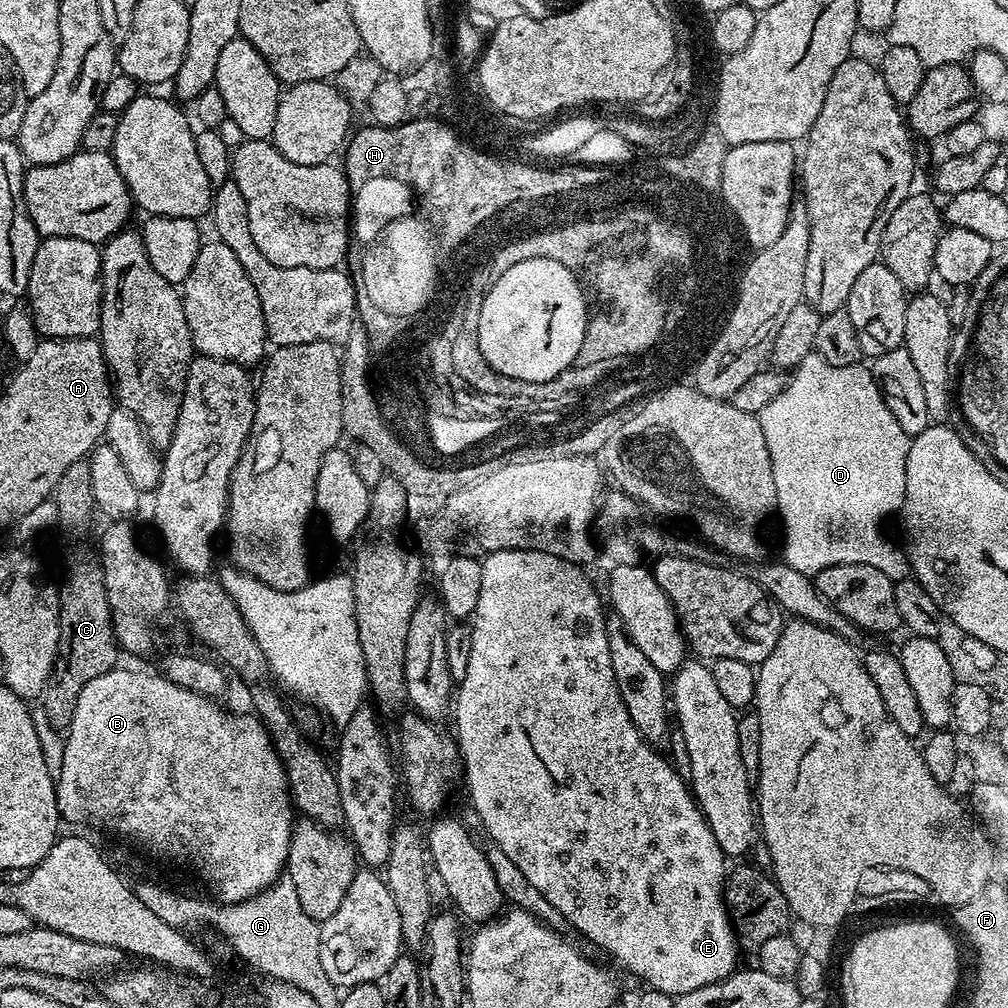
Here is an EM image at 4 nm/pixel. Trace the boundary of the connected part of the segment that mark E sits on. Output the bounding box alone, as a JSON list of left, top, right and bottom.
[454,548,738,998]

